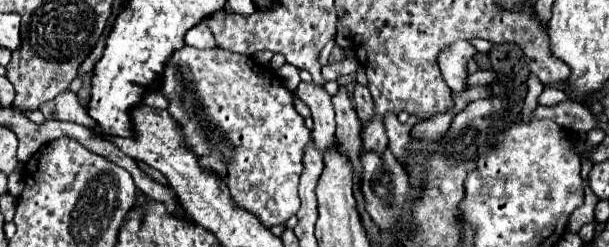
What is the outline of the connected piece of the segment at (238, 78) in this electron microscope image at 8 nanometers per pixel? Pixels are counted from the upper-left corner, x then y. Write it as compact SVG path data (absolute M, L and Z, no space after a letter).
M184 46L174 52L168 62L160 92L168 98L168 112L182 126L188 144L198 154L200 166L212 170L228 186L238 206L256 214L266 228L286 224L286 220L298 212L298 180L304 168L302 150L310 140L310 130L304 126L304 118L294 110L292 92L282 84L274 70L262 68L262 64L256 64L250 56L222 48L198 50Z

